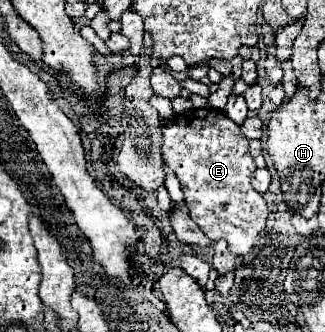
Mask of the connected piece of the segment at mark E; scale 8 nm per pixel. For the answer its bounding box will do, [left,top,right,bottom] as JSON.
[162,109,264,255]

